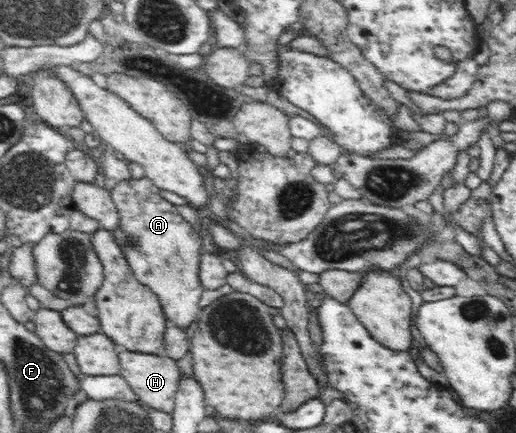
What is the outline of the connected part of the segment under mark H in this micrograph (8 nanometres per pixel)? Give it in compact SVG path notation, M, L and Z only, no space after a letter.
M121 348L118 350L118 357L121 365L119 375L128 382L140 401L147 407L172 413L175 408L176 389L179 387L180 379L180 371L176 366L176 360L169 358L167 355L159 356Z

